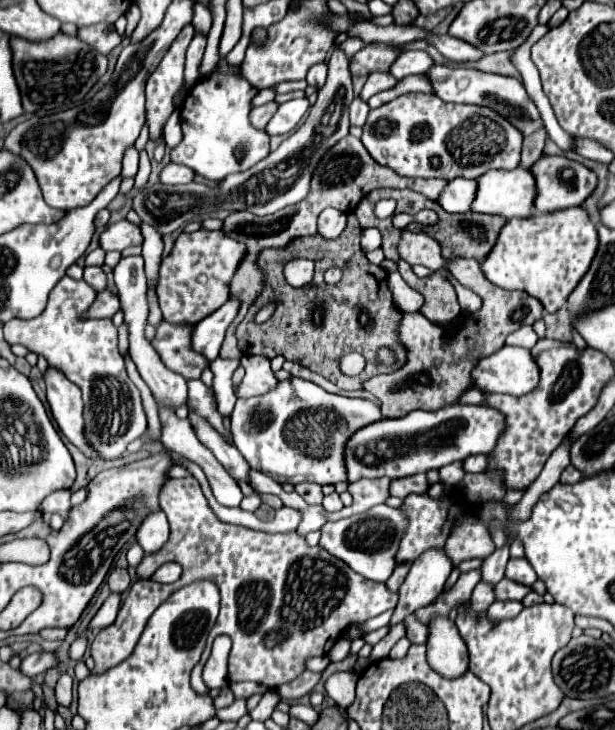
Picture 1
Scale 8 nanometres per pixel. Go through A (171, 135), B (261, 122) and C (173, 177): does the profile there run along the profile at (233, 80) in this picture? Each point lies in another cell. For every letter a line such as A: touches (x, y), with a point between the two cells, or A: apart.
A: touches (179, 140)
B: touches (252, 123)
C: touches (184, 166)

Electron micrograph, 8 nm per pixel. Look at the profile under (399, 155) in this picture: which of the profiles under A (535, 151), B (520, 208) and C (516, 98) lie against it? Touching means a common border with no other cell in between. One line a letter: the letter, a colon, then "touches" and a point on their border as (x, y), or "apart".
A: touches (521, 150)
B: touches (497, 168)
C: touches (484, 106)

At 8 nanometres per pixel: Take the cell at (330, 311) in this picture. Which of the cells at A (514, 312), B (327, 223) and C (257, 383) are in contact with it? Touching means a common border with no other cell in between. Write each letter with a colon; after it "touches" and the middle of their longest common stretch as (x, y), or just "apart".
A: touches (397, 368)
B: touches (339, 234)
C: touches (258, 355)

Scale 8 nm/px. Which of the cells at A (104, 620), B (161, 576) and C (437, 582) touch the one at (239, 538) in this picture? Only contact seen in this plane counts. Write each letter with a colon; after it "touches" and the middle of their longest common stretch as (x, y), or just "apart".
A: touches (116, 615)
B: touches (163, 564)
C: touches (397, 600)

